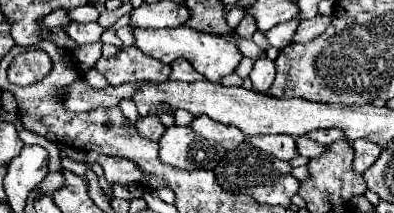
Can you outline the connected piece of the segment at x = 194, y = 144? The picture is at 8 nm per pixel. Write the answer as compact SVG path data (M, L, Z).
M167 127L159 139L161 161L177 169L213 169L223 155L219 143L197 135L191 127Z

